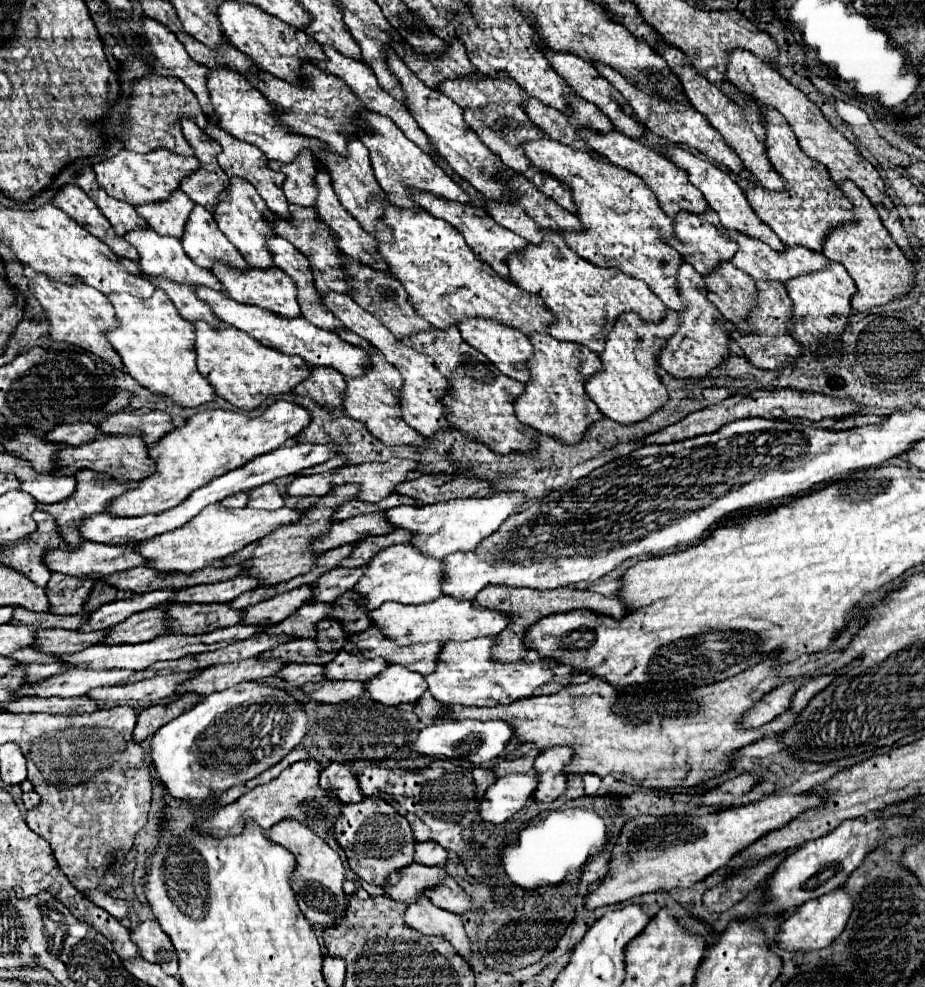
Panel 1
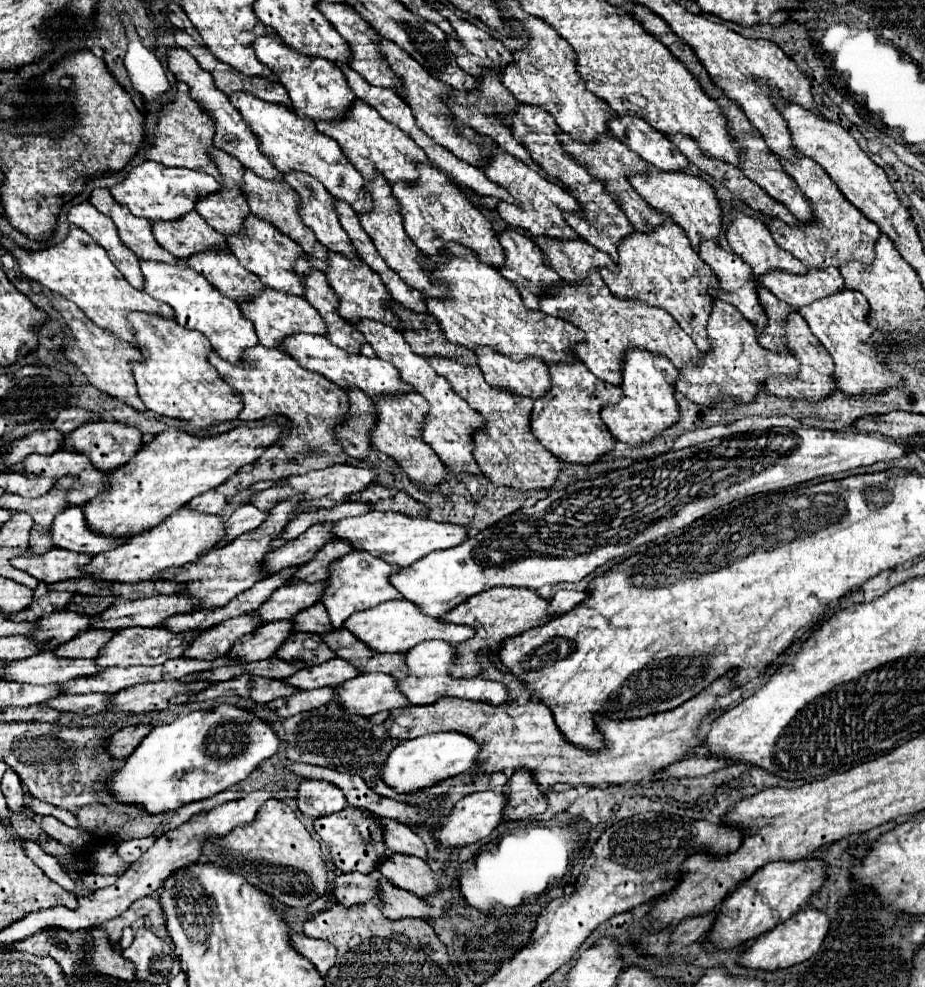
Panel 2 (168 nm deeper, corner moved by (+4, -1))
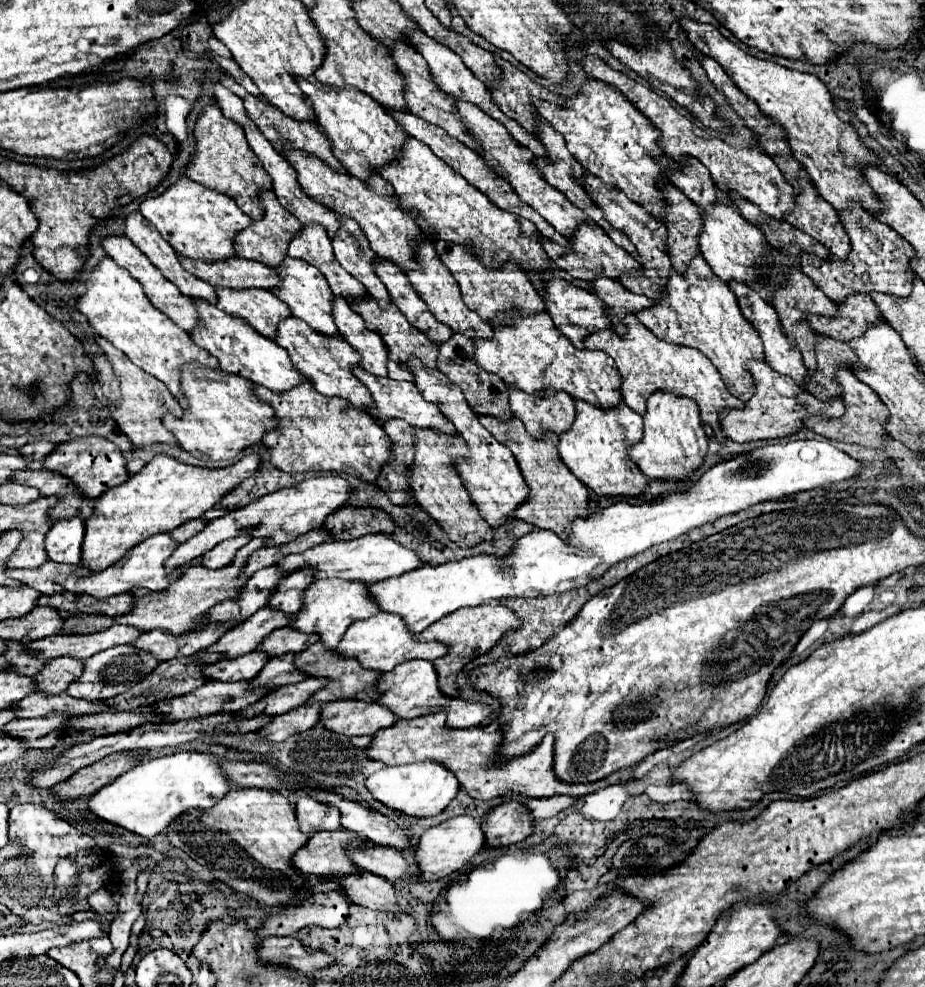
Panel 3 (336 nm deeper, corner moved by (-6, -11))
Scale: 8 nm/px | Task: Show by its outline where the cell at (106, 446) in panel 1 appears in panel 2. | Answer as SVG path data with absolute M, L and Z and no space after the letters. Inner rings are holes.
M59 450L57 454L51 456L31 454L21 462L21 474L49 476L49 478L73 476L77 482L73 482L73 490L69 490L71 506L83 506L97 494L105 492L107 476L109 476L105 472L95 470L95 466L89 462L85 454L77 454L69 450Z

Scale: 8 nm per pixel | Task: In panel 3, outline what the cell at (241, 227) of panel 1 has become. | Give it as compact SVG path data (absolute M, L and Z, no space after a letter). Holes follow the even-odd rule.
M287 256L275 270L277 270L279 286L271 288L271 292L289 306L291 314L311 324L311 328L315 328L317 332L323 332L329 336L337 334L335 322L331 320L331 288L325 276L313 264L299 258L291 258L291 256Z

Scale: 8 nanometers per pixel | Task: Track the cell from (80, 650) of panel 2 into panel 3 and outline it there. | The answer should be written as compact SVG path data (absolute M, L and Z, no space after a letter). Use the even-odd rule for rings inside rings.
M73 656L53 658L49 660L47 668L39 672L39 684L43 684L43 688L39 690L47 694L59 694L65 688L69 688L69 684L75 682L81 674L83 674L83 660Z

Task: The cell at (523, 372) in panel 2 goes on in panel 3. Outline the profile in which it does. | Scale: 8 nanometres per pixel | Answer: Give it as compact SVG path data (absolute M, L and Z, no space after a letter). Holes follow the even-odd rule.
M507 384L509 394L509 406L515 416L527 424L529 432L543 432L543 428L553 432L565 432L567 426L571 426L571 420L575 418L575 406L573 398L567 392L555 392L553 396L539 396L539 394L527 394L521 388Z

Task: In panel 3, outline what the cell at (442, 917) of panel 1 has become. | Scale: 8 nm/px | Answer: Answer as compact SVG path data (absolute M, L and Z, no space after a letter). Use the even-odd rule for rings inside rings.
M359 870L359 876L337 876L341 880L341 888L347 892L349 900L361 906L367 906L371 910L391 912L393 916L403 914L395 886L371 872Z

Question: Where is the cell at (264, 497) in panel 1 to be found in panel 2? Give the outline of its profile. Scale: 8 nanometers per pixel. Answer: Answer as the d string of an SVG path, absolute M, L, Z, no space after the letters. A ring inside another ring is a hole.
M239 504L235 508L235 512L231 514L231 518L227 520L227 530L225 530L225 542L221 542L221 546L233 542L237 536L241 536L243 532L255 530L261 526L261 522L265 520L265 512L261 512L259 508L251 506L251 504Z

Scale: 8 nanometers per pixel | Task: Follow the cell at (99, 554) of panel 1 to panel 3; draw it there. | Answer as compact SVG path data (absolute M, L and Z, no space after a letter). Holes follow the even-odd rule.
M47 560L43 566L27 570L27 568L9 568L7 576L23 582L25 586L35 588L41 594L59 594L63 592L63 586L57 584L53 578L57 574L75 574L75 576L85 576L89 570L85 566L71 566L71 564L55 564Z

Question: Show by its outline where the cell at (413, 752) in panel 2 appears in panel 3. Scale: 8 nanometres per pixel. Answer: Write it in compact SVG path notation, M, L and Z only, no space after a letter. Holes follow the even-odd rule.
M435 760L425 762L413 762L413 764L401 764L401 766L385 766L379 772L371 774L365 782L365 786L371 790L373 798L383 802L385 806L405 812L409 816L435 816L447 808L447 804L457 796L459 780L457 776L447 770L443 764Z

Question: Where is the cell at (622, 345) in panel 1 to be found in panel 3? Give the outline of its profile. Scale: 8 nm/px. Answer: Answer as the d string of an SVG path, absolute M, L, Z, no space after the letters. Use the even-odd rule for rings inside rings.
M657 390L647 398L647 410L643 414L643 438L629 448L631 460L641 472L651 478L675 478L685 480L703 462L707 454L707 434L703 430L699 408L695 400L677 396L673 392Z

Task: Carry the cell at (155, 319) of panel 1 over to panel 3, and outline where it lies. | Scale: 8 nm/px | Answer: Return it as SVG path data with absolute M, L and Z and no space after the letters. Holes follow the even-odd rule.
M199 362L183 364L181 370L181 392L187 406L183 416L163 416L163 426L173 432L177 442L193 456L209 456L211 460L229 460L247 446L259 444L263 432L275 426L273 408L251 392L251 382L229 374L221 368L209 368Z

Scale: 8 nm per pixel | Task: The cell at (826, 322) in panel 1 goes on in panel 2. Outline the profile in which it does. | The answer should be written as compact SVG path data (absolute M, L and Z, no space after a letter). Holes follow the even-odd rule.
M845 290L833 296L827 296L823 300L817 300L809 306L799 308L801 316L807 320L813 334L819 338L819 342L827 348L835 362L835 380L837 388L849 396L859 394L881 394L889 388L903 388L903 380L899 374L887 368L883 358L879 358L877 348L871 340L873 330L867 324L869 316L869 304L865 302L865 296L855 290Z

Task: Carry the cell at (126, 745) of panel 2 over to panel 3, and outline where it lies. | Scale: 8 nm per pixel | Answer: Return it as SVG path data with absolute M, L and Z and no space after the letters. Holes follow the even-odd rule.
M127 750L127 752L113 752L99 762L85 766L77 770L69 780L61 782L61 798L77 798L95 794L99 788L113 782L117 776L131 770L135 764L139 764L143 758L143 752L139 750Z

